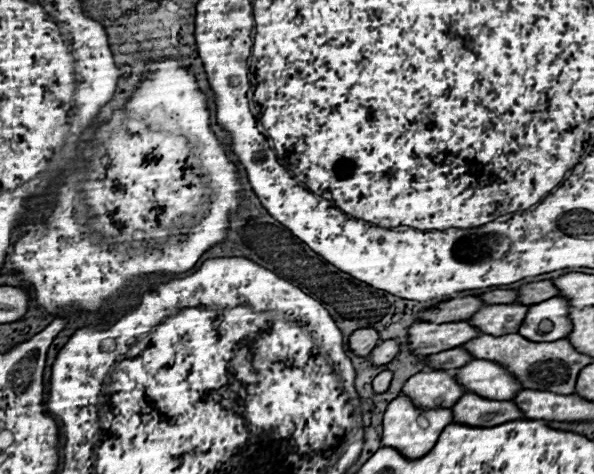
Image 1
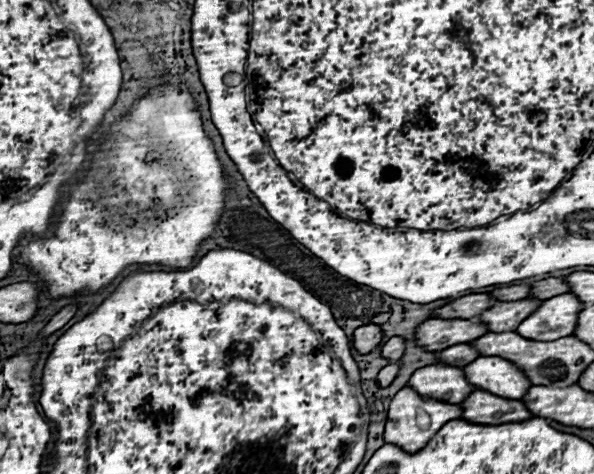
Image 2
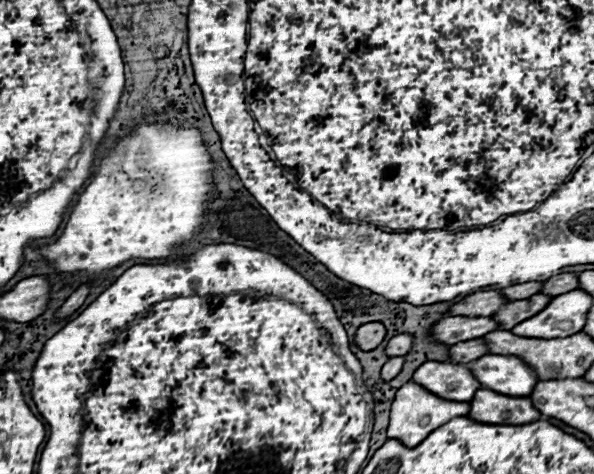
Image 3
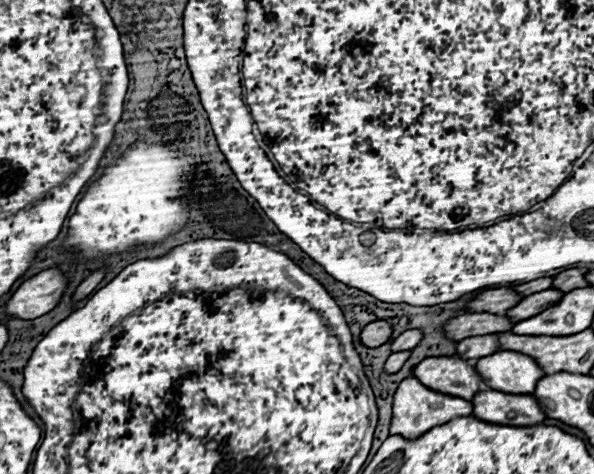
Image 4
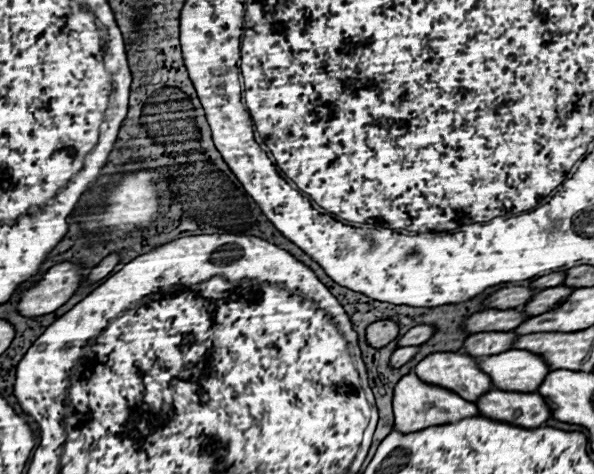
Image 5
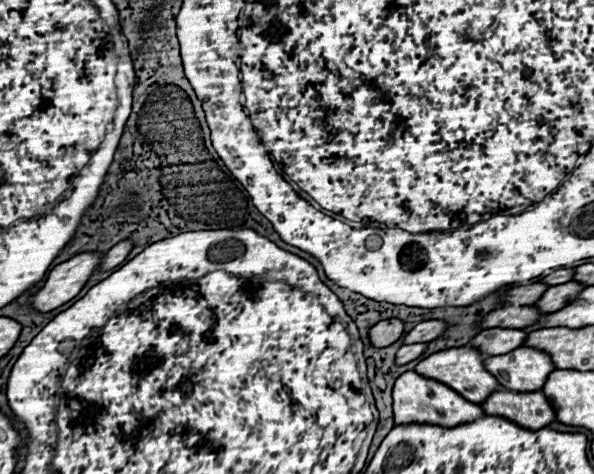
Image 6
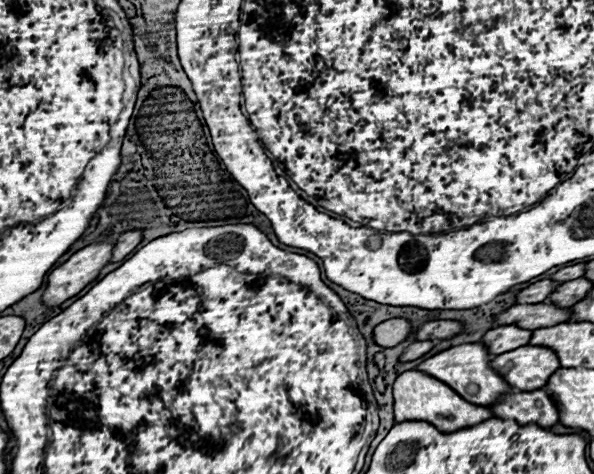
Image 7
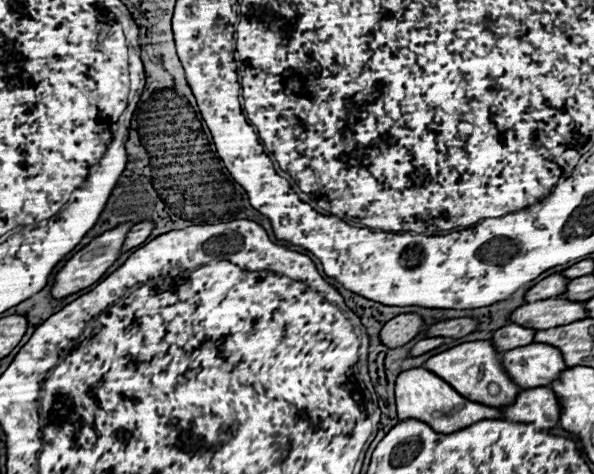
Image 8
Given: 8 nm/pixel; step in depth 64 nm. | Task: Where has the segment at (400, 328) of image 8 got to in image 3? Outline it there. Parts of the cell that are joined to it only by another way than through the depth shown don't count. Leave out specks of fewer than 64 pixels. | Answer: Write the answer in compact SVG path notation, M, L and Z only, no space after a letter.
M368 322L368 324L362 324L358 330L356 330L356 336L354 336L354 342L360 350L368 352L368 350L374 350L386 336L386 328L384 324L380 322Z

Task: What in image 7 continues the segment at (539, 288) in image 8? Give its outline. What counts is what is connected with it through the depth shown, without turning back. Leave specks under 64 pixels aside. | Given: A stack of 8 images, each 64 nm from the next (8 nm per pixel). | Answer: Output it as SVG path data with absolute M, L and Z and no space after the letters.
M540 280L516 294L516 304L538 304L548 298L548 294L556 288L556 282L552 280Z

